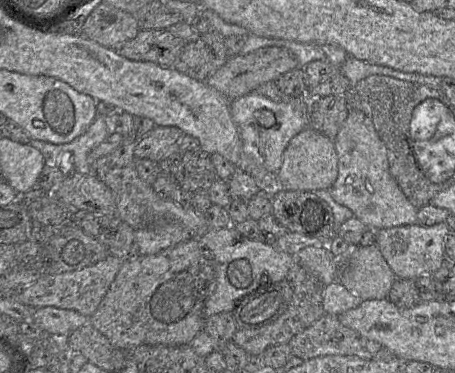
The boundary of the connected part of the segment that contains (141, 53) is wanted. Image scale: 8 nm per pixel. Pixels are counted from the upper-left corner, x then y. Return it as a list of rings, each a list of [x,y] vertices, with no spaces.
[[[140,29],[135,38],[126,41],[119,48],[110,48],[117,50],[123,57],[133,61],[148,61],[158,64],[163,67],[174,67],[174,64],[179,58],[186,42],[179,37],[174,36],[168,30],[145,30]]]

